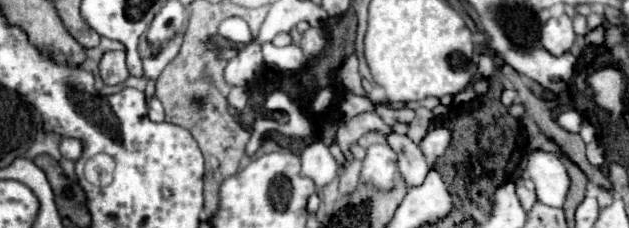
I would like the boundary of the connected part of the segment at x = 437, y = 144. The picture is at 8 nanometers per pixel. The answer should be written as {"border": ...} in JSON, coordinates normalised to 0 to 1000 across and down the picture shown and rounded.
{"border":[[[688,561],[672,614],[669,614],[669,667],[676,693],[688,719],[698,684],[707,675],[707,658],[717,632],[717,579],[711,561]]]}

